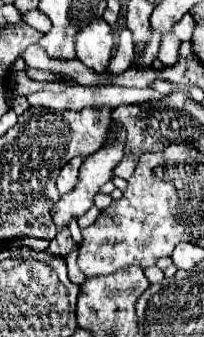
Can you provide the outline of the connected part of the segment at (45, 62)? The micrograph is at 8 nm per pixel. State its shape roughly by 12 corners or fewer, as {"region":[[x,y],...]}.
{"region":[[39,45],[25,49],[29,67],[53,69],[59,61],[51,59]]}

